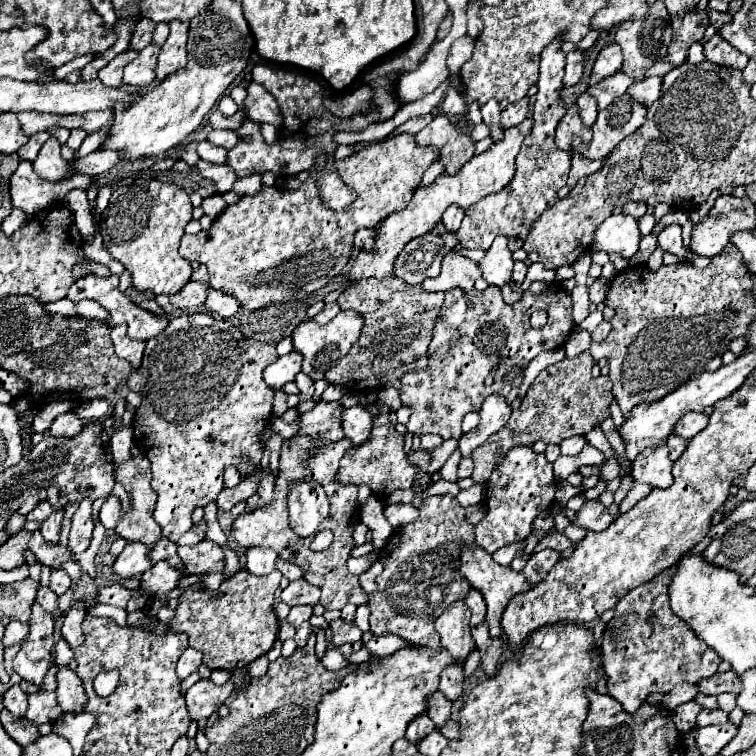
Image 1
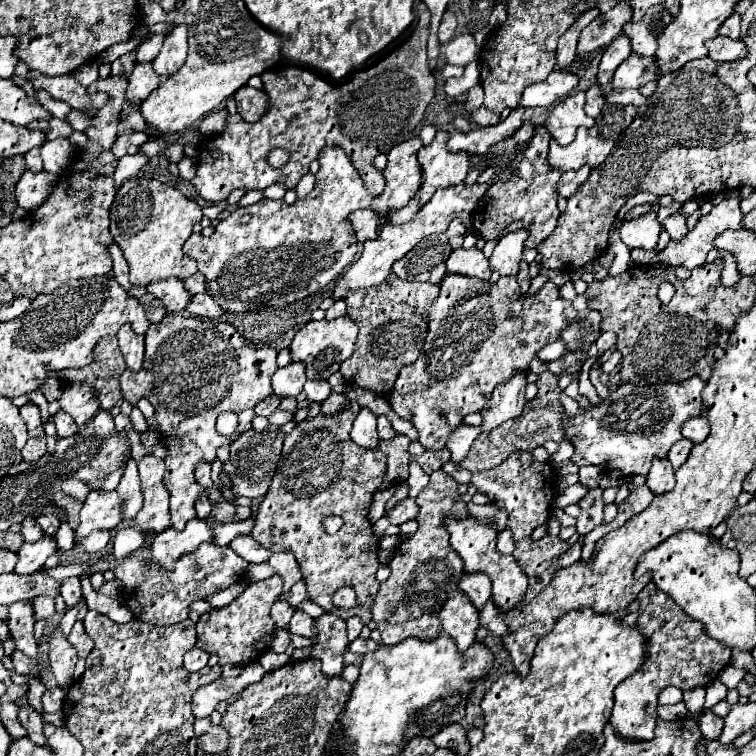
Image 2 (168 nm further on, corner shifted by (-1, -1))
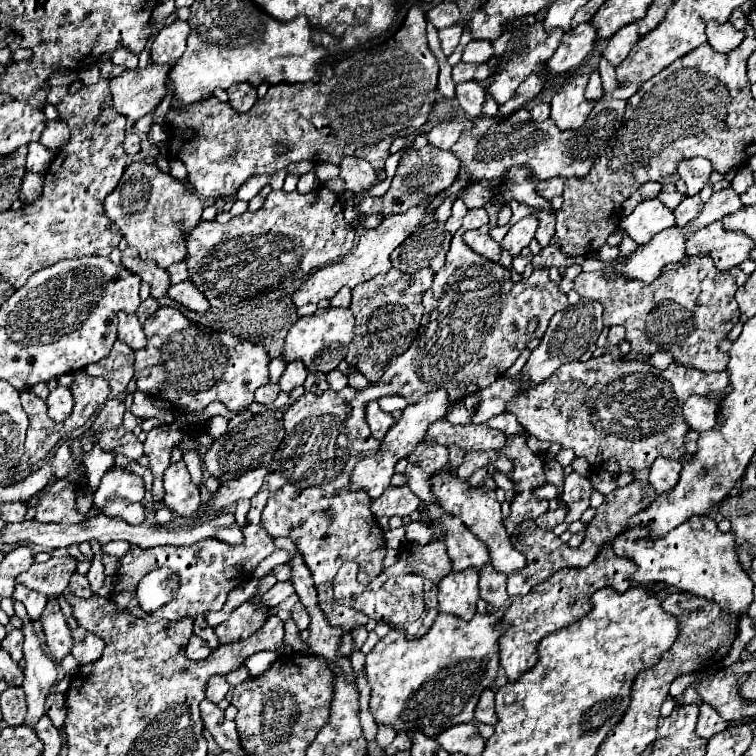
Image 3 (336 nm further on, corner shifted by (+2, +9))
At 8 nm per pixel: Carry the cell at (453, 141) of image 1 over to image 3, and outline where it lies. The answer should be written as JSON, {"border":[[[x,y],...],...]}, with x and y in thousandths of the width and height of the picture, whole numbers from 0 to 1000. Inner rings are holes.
{"border":[[[563,192],[558,197],[545,197],[542,194],[542,197],[534,200],[534,205],[532,205],[532,210],[526,216],[526,224],[524,224],[524,231],[519,237],[516,250],[505,261],[484,258],[476,266],[474,276],[481,284],[503,282],[505,287],[534,282],[537,276],[542,276],[548,271],[556,271],[558,263],[563,263],[566,258],[579,258],[587,250],[593,250],[603,239],[606,226],[608,226],[608,213],[606,213],[606,208],[601,208],[598,200],[585,200],[585,197],[574,194],[574,192]]]}

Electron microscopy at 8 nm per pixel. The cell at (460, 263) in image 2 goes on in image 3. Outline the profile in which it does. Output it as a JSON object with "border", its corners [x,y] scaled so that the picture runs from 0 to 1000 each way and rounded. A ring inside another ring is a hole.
{"border":[[[616,306],[611,311],[614,321],[632,337],[659,348],[661,345],[661,329],[659,329],[659,321],[648,313],[648,311],[635,311],[632,306]]]}

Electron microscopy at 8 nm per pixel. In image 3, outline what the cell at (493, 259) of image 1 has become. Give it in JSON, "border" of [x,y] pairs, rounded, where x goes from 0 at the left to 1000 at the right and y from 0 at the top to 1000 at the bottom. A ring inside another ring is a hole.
{"border":[[[698,284],[693,290],[688,290],[683,298],[677,298],[669,308],[669,313],[664,316],[661,327],[669,329],[677,340],[683,340],[693,327],[698,327],[698,321],[706,316],[712,300],[712,290],[706,284]]]}

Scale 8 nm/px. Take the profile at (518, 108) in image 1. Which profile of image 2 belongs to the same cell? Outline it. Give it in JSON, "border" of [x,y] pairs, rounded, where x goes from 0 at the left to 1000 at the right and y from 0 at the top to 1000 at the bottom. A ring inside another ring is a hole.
{"border":[[[679,144],[676,152],[657,163],[657,165],[644,168],[628,168],[623,173],[599,173],[594,179],[594,187],[591,187],[591,194],[594,200],[599,202],[607,202],[607,200],[615,200],[615,202],[631,202],[631,205],[642,205],[644,194],[668,184],[671,179],[676,179],[679,173],[684,173],[692,163],[692,149],[694,144]]]}

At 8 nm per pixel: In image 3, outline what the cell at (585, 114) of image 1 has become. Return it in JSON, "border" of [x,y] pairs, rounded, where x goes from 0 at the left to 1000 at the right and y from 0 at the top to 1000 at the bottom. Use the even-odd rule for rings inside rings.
{"border":[[[786,94],[786,97],[780,99],[780,110],[778,110],[778,115],[775,115],[775,128],[778,128],[780,134],[791,134],[791,131],[796,128],[796,112],[794,112],[794,99],[791,99],[791,94]]]}

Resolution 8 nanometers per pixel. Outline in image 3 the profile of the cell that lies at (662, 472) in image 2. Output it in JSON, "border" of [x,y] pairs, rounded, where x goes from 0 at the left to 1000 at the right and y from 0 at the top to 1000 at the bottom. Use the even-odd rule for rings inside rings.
{"border":[[[870,604],[860,618],[857,636],[868,647],[868,652],[881,652],[881,649],[886,649],[886,644],[894,642],[899,620],[902,620],[899,610]]]}

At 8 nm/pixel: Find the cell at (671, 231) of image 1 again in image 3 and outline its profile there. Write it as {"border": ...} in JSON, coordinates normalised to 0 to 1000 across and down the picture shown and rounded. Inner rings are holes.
{"border":[[[923,258],[918,261],[905,261],[905,266],[892,276],[892,287],[894,287],[894,298],[897,300],[907,300],[929,276],[929,266]]]}

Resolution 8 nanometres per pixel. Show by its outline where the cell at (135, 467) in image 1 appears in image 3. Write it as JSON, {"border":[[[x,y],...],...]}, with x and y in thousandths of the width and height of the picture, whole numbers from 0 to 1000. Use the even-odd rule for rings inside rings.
{"border":[[[235,560],[233,565],[225,565],[222,570],[201,567],[196,570],[196,578],[190,583],[190,602],[196,604],[196,620],[204,628],[204,642],[201,642],[201,660],[212,665],[217,660],[217,644],[214,644],[214,628],[217,620],[225,615],[225,594],[235,589],[235,583],[243,578],[243,567]]]}

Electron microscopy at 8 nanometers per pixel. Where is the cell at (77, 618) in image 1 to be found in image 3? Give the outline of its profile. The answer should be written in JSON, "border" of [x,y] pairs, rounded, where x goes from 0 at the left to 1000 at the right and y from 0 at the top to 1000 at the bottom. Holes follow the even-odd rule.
{"border":[[[106,827],[95,835],[95,845],[98,845],[98,856],[95,856],[95,866],[106,880],[114,880],[124,872],[130,872],[135,866],[135,845],[127,843],[124,837],[108,832]]]}

